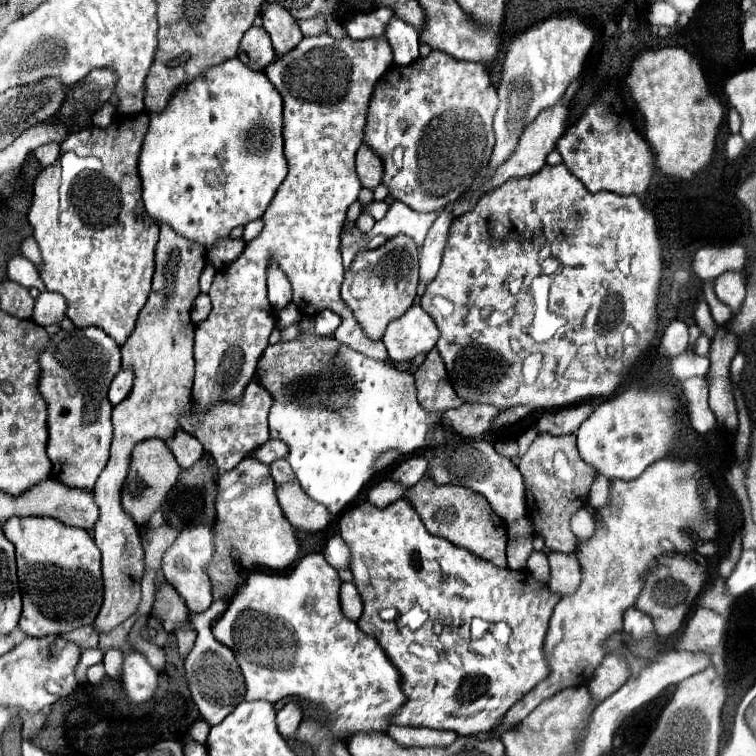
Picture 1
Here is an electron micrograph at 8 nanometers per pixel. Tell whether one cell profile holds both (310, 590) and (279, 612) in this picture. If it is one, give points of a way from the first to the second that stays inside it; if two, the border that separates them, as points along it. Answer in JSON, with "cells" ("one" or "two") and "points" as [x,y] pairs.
{"cells":"one","points":[[294,600]]}

